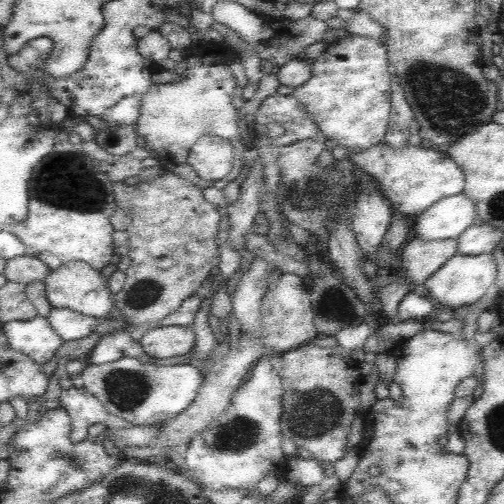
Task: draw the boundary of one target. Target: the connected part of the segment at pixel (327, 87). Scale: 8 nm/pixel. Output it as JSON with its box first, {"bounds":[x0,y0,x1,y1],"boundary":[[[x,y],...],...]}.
{"bounds":[291,35,390,152],"boundary":[[[350,35],[344,40],[330,38],[327,51],[312,63],[312,76],[291,93],[310,113],[312,121],[326,139],[334,140],[351,152],[360,152],[384,141],[390,114],[390,82],[387,47],[380,40]]]}

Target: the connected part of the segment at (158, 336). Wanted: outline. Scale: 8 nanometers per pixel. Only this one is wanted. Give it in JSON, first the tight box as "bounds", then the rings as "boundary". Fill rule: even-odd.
{"bounds":[139,325,195,358],"boundary":[[[192,325],[152,327],[139,340],[146,354],[154,358],[174,358],[186,355],[195,347],[195,332]]]}

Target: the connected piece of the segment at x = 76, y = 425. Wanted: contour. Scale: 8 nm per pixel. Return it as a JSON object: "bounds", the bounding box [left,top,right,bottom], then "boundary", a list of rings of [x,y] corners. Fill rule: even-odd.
{"bounds":[58,387,132,442],"boundary":[[[85,387],[62,390],[58,400],[70,415],[70,440],[74,442],[84,440],[88,427],[92,424],[102,423],[108,429],[127,429],[132,426],[131,422],[110,414],[102,401],[90,394]]]}

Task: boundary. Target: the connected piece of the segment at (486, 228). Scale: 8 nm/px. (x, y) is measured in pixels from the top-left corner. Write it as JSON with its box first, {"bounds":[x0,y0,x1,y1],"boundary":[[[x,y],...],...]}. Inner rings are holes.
{"bounds":[456,222,501,256],"boundary":[[[475,222],[457,238],[456,253],[470,256],[491,253],[501,240],[498,231],[486,223]]]}

